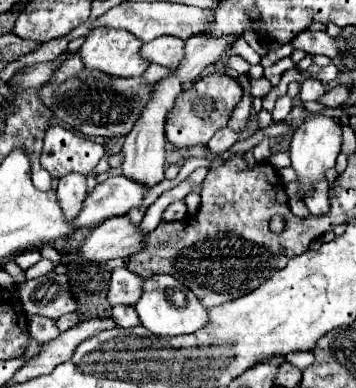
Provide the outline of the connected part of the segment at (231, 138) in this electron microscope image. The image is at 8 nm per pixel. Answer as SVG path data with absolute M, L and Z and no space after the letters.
M222 128L222 130L218 130L214 136L212 136L212 140L208 142L208 150L212 152L212 154L222 154L222 152L226 152L232 144L236 144L238 140L240 140L240 132L234 132L234 130L230 130L230 128Z

